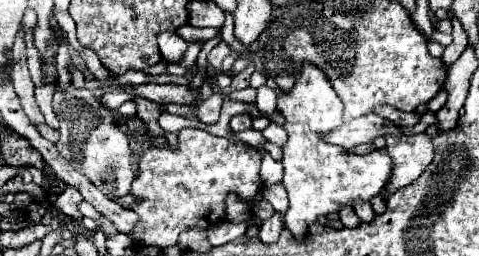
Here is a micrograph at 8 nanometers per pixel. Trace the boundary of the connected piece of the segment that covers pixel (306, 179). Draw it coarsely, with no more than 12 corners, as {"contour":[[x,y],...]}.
{"contour":[[303,62],[277,94],[285,118],[285,224],[369,200],[393,172],[387,152],[349,154],[321,134],[343,124],[323,70]]}

